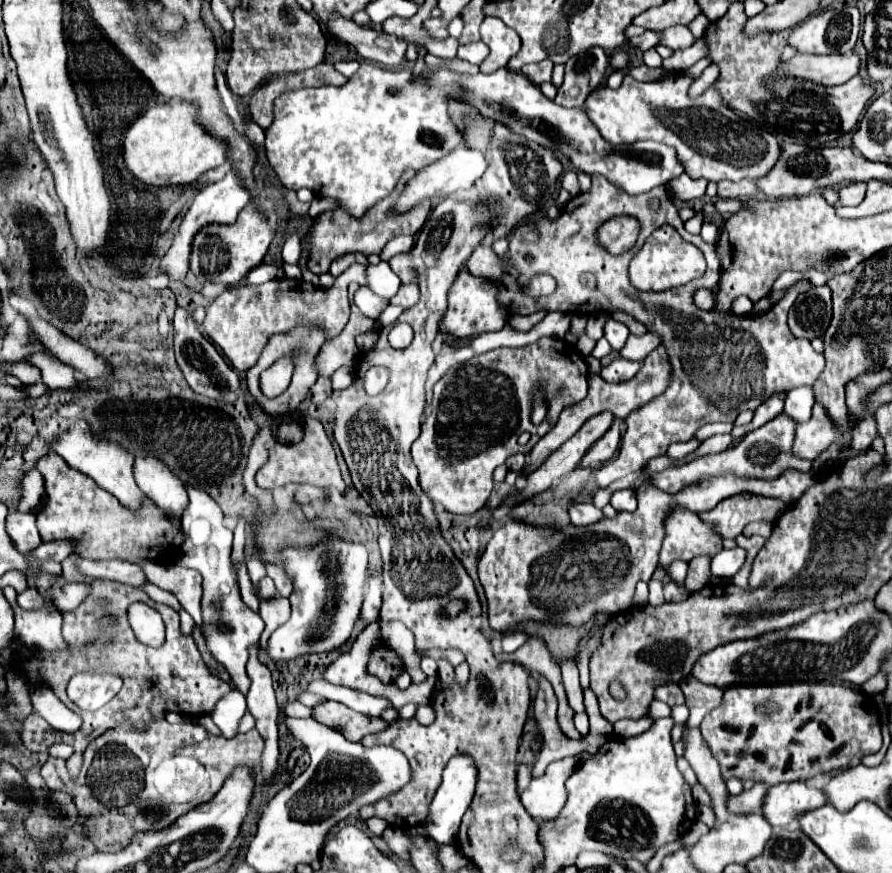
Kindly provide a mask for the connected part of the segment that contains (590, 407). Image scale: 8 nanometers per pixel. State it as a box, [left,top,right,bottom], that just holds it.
[530,346,672,462]

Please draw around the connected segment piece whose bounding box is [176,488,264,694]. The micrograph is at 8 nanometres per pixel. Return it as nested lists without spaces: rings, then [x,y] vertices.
[[[188,488],[190,504],[182,518],[182,530],[184,530],[184,544],[180,548],[180,554],[176,558],[178,566],[194,568],[204,578],[204,596],[202,596],[202,616],[204,616],[204,638],[214,654],[214,658],[224,664],[232,680],[236,682],[238,690],[242,694],[248,692],[250,680],[246,676],[246,662],[248,662],[248,644],[258,642],[264,622],[258,614],[248,610],[240,598],[232,568],[230,568],[230,552],[232,552],[232,530],[224,524],[224,514],[220,506],[208,498],[208,494],[202,494],[202,490]]]

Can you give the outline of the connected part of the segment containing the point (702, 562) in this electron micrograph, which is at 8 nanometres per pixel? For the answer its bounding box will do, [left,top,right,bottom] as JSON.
[684,556,712,592]

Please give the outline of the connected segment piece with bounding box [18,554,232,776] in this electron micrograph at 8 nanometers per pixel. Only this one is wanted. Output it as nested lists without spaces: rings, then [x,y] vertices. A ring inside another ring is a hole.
[[[72,554],[68,560],[62,562],[62,576],[66,580],[90,582],[92,594],[74,612],[64,612],[62,634],[64,634],[64,640],[68,642],[70,650],[66,650],[66,652],[38,650],[36,654],[22,656],[18,662],[18,668],[22,668],[30,680],[46,682],[56,692],[56,696],[62,698],[62,702],[70,710],[74,710],[78,716],[82,716],[82,720],[84,720],[82,728],[78,732],[64,734],[60,730],[54,730],[46,720],[42,720],[40,714],[34,712],[26,718],[24,728],[22,728],[22,742],[28,750],[48,750],[52,744],[58,744],[58,742],[74,746],[74,754],[66,760],[71,776],[76,776],[78,770],[82,768],[82,750],[86,750],[86,746],[94,738],[104,734],[106,730],[110,730],[122,722],[130,722],[136,730],[144,730],[150,724],[150,720],[162,718],[164,712],[186,712],[186,708],[190,708],[192,716],[208,714],[208,712],[212,714],[218,700],[232,690],[228,686],[228,682],[224,682],[208,672],[194,640],[190,636],[182,634],[176,610],[172,610],[166,604],[150,600],[144,592],[140,592],[134,586],[126,586],[126,584],[110,582],[110,580],[92,580],[92,578],[80,576],[80,572],[74,566],[74,558],[76,556]],[[104,600],[106,600],[106,606],[104,606]],[[132,602],[144,602],[162,614],[164,624],[166,624],[166,642],[162,648],[158,648],[158,650],[148,648],[134,638],[134,632],[128,622],[128,606]],[[102,616],[116,616],[120,620],[120,628],[116,630],[116,634],[112,638],[94,634],[94,624]],[[110,668],[122,676],[122,680],[124,680],[122,690],[114,696],[112,702],[102,706],[98,712],[78,712],[78,706],[74,702],[70,702],[70,698],[66,696],[68,680],[76,672],[110,670]]]

